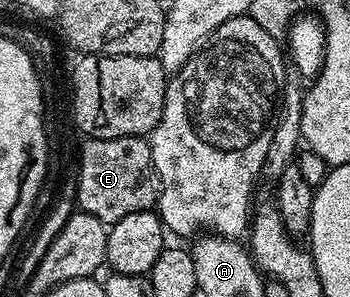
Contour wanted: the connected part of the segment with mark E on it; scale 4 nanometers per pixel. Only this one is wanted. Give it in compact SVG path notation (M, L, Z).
M145 136L83 140L82 162L78 165L78 205L84 213L113 223L136 211L153 210L156 181L150 164L150 142Z

